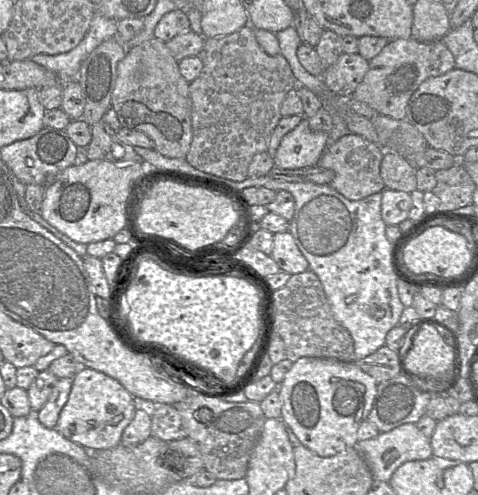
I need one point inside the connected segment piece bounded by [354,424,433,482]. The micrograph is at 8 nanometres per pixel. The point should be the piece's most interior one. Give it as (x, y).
(383, 454)

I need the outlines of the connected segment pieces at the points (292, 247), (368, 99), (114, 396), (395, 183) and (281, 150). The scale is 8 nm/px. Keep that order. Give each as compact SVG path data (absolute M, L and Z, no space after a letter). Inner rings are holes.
M289 231L273 235L273 249L270 255L280 270L290 275L309 270L309 264L297 247Z
M411 37L390 40L381 52L369 61L369 69L351 97L367 104L380 115L396 120L406 119L407 105L419 85L427 78L443 75L453 68L455 68L453 54L441 40L423 42Z
M85 368L72 378L69 398L55 429L66 439L87 450L105 450L120 444L124 429L132 421L138 401L115 379Z
M384 151L380 176L385 188L411 193L416 189L416 169L398 153Z
M307 118L283 138L273 157L275 169L295 170L317 165L327 148L328 132L314 131Z

